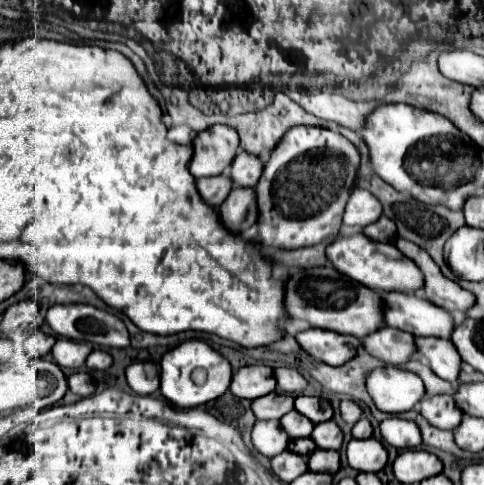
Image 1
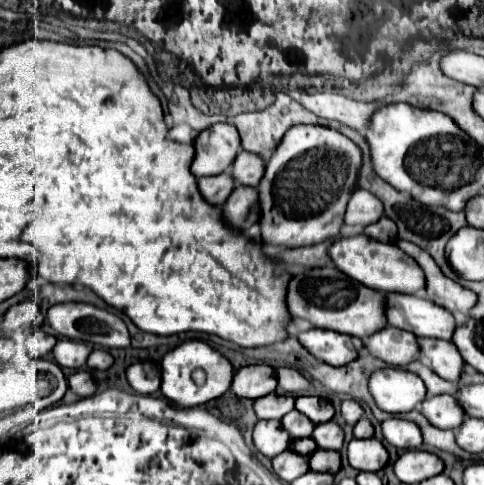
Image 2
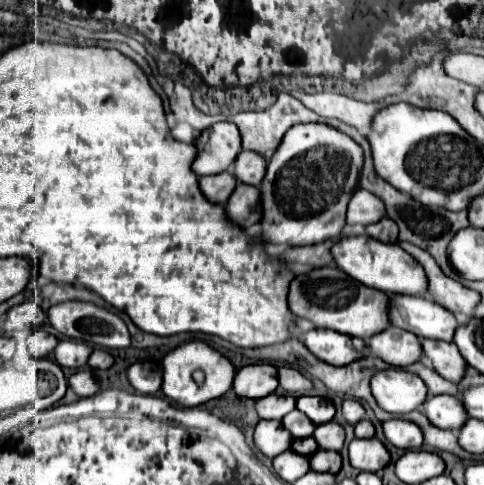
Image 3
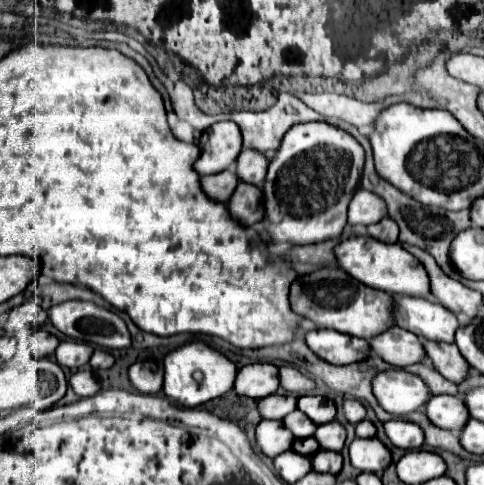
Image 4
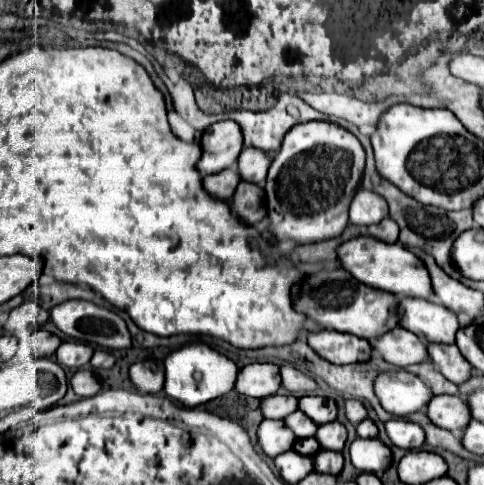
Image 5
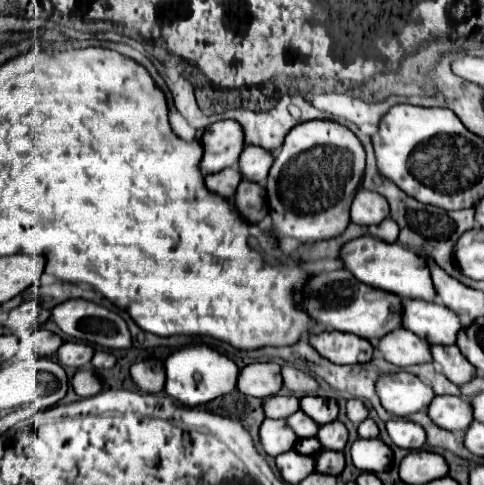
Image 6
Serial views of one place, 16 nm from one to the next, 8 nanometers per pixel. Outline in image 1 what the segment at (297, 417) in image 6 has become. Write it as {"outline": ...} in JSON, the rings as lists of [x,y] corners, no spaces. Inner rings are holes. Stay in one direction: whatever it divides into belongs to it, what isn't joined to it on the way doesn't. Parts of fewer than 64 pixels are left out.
{"outline":[[[296,410],[284,414],[280,418],[280,424],[290,438],[308,438],[314,428],[314,424],[306,416],[300,416]]]}

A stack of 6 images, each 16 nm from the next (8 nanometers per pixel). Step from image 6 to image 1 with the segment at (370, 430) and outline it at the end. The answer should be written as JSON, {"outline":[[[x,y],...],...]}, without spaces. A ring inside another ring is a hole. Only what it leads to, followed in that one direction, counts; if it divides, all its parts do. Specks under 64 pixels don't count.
{"outline":[[[360,418],[360,420],[354,424],[354,428],[352,428],[352,436],[354,436],[354,438],[370,438],[370,436],[372,436],[372,426],[370,426],[370,422],[368,422],[366,418]]]}

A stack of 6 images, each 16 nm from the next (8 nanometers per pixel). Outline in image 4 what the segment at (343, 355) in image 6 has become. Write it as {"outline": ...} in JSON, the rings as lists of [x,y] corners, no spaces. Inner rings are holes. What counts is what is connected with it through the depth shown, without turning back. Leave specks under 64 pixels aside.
{"outline":[[[332,330],[306,332],[304,342],[316,356],[320,356],[322,360],[334,366],[358,362],[366,356],[364,352],[368,352],[366,340],[350,334],[342,334],[342,332],[332,332]]]}

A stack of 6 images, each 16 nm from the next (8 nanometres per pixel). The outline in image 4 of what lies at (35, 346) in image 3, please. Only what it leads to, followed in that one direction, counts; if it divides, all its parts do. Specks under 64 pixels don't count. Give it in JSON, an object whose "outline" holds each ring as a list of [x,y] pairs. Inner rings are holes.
{"outline":[[[36,330],[32,336],[30,336],[30,352],[34,358],[44,358],[44,356],[50,356],[54,350],[56,350],[56,344],[60,340],[44,330]]]}

